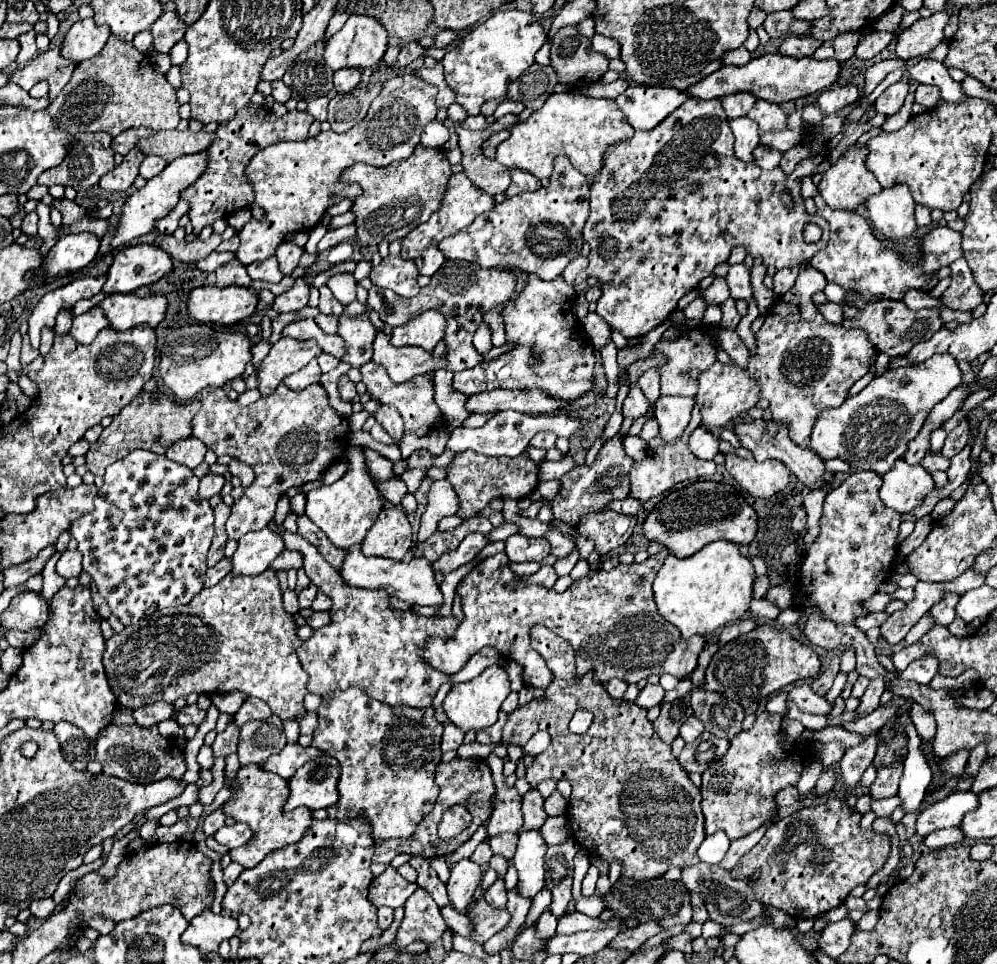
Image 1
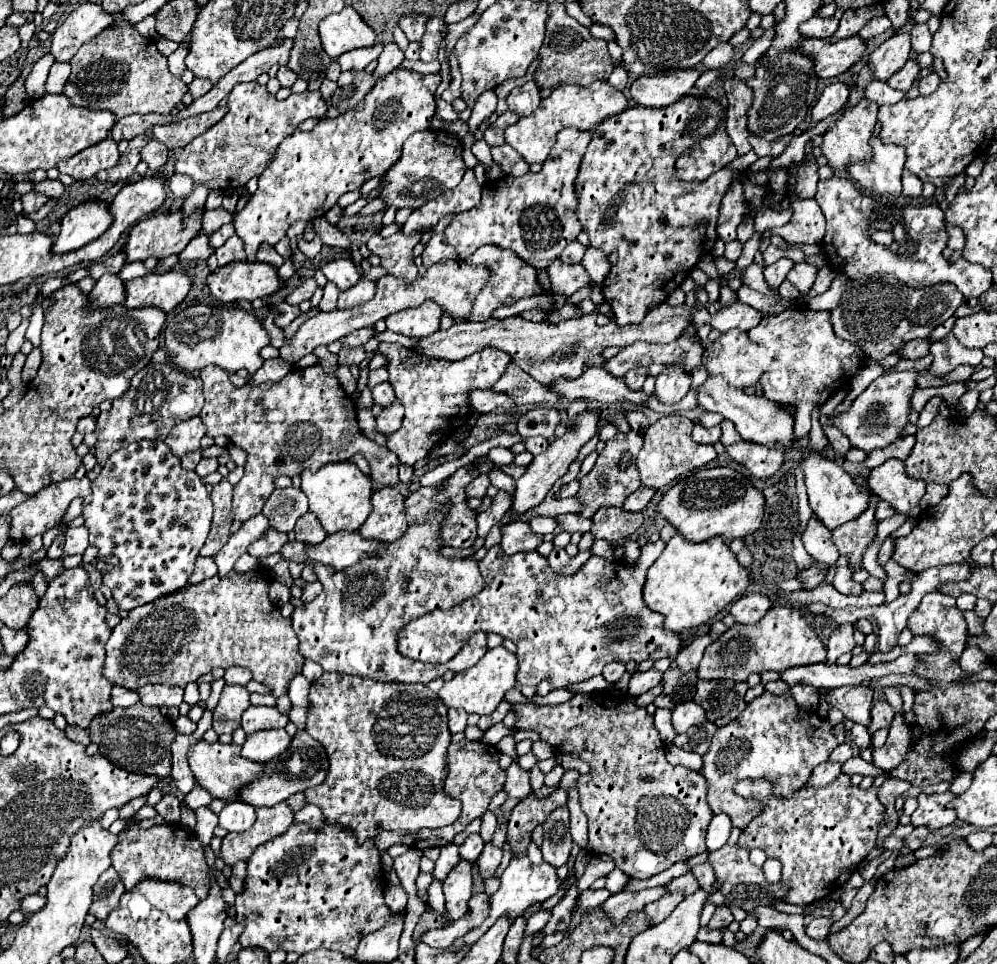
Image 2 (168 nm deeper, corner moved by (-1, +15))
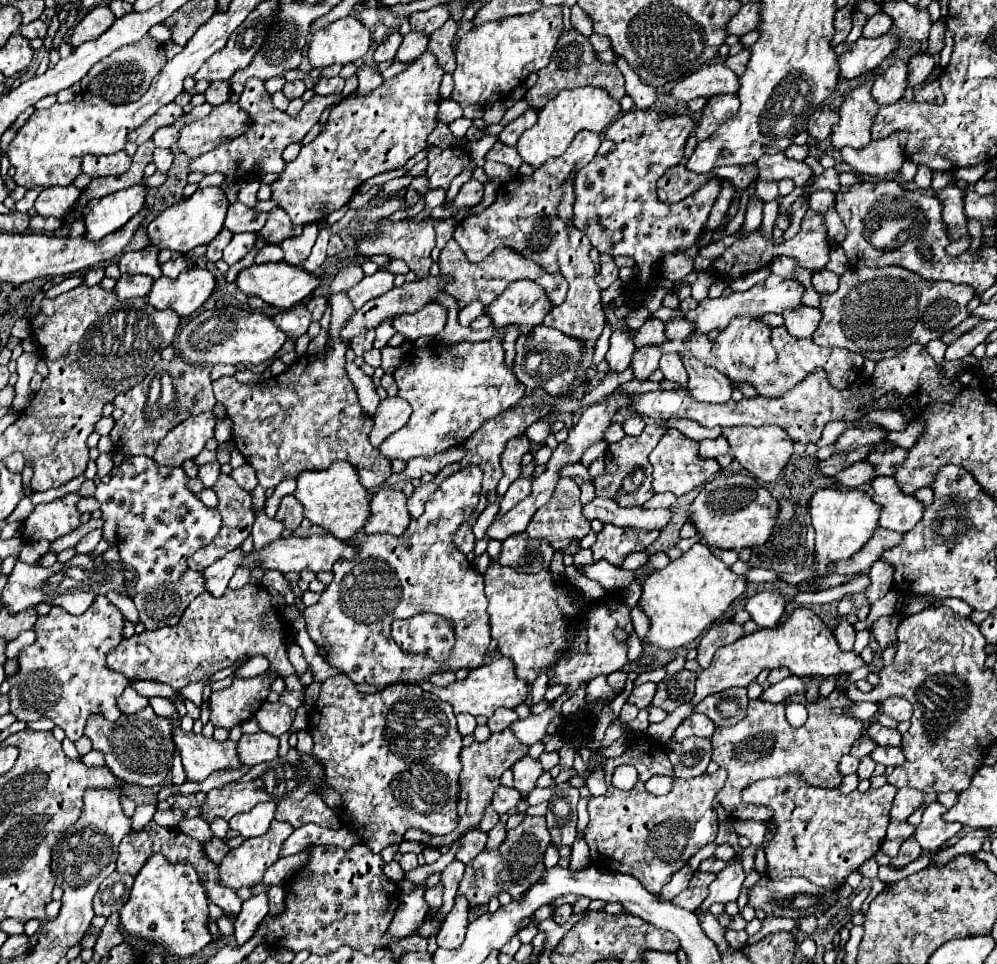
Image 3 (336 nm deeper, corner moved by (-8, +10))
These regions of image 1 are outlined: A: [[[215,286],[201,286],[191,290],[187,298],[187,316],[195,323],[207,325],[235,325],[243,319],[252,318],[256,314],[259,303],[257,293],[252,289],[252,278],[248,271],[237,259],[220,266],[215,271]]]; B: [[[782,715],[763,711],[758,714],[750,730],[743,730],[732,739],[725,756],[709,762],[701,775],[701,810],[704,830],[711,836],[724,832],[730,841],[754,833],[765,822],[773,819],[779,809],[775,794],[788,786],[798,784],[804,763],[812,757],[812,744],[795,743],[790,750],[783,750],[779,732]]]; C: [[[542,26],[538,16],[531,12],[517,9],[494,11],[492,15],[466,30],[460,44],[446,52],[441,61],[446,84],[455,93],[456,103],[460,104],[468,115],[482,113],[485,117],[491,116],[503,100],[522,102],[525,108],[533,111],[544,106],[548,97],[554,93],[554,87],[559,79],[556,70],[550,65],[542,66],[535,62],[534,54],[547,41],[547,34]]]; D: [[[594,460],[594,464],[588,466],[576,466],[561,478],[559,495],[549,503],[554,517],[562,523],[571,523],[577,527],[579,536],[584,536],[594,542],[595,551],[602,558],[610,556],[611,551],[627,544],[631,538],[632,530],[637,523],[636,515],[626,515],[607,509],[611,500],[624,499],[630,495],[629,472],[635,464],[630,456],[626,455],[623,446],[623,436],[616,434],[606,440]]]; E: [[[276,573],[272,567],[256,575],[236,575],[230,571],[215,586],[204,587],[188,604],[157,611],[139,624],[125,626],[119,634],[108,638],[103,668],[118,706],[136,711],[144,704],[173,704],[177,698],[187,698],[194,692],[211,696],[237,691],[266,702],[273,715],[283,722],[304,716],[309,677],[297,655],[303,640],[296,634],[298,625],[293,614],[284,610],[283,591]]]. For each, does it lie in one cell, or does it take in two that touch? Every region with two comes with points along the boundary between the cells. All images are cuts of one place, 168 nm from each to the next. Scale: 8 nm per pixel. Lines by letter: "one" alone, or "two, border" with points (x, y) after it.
A: two, border (215, 286), (240, 285), (250, 287)
B: one
C: two, border (534, 61), (518, 78), (507, 84), (503, 95), (488, 99), (480, 107), (481, 112)
D: two, border (606, 509), (589, 511), (579, 519), (576, 526)
E: one

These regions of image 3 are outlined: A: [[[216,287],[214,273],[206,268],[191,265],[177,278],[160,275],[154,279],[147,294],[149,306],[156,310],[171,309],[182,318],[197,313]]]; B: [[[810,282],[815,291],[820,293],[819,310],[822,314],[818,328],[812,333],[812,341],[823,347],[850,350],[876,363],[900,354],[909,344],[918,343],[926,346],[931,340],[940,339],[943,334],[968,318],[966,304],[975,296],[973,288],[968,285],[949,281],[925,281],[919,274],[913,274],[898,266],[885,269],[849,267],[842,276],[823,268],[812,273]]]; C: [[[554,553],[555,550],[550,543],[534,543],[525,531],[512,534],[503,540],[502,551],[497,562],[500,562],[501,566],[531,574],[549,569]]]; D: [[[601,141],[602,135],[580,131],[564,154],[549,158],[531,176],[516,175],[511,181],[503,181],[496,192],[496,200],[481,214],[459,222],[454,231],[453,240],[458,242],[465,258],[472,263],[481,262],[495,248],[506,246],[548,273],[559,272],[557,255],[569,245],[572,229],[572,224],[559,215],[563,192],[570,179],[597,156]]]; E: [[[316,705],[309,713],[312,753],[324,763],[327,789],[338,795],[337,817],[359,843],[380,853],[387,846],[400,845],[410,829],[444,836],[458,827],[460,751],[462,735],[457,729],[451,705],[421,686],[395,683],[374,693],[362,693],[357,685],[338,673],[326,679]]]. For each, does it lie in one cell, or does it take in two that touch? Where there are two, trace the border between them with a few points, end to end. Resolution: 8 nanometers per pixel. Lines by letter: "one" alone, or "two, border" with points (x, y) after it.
A: one
B: two, border (840, 276), (838, 286), (834, 291), (820, 293)
C: one
D: one
E: one

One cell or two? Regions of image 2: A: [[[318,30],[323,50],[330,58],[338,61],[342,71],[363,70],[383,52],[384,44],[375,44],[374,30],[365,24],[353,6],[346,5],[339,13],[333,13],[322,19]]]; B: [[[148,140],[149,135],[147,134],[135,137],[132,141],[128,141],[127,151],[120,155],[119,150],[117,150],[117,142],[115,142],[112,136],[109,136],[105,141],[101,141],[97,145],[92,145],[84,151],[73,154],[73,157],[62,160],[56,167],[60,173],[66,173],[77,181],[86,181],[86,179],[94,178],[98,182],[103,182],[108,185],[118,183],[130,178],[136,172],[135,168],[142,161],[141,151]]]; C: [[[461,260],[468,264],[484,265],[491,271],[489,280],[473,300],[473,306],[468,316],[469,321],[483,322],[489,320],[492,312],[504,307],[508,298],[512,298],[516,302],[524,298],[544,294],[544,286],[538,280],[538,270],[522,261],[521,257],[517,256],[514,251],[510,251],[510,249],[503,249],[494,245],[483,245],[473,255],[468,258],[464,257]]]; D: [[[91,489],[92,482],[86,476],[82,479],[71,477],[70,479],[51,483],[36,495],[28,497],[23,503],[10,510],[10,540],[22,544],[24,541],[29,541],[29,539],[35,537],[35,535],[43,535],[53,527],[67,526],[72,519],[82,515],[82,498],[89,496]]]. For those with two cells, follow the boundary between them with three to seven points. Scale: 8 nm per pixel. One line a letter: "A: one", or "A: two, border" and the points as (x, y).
A: two, border (374, 44), (347, 50), (336, 59)
B: two, border (120, 155), (113, 166), (101, 169), (94, 177)
C: one
D: two, border (81, 498), (77, 496), (68, 505), (61, 520), (63, 524)

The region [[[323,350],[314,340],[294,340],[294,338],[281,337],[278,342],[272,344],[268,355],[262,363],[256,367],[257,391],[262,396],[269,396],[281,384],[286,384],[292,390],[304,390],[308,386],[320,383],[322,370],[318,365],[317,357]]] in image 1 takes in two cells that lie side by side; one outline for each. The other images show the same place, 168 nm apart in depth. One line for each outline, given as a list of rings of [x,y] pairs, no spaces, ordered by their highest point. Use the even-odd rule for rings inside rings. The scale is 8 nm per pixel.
[[[281,337],[272,344],[268,355],[256,367],[257,391],[260,391],[262,396],[269,396],[283,383],[284,378],[300,371],[322,352],[314,340],[301,341]]]
[[[313,358],[300,371],[284,378],[283,384],[292,388],[292,390],[304,390],[312,384],[320,383],[320,376],[322,376],[322,370],[318,365],[317,358]]]

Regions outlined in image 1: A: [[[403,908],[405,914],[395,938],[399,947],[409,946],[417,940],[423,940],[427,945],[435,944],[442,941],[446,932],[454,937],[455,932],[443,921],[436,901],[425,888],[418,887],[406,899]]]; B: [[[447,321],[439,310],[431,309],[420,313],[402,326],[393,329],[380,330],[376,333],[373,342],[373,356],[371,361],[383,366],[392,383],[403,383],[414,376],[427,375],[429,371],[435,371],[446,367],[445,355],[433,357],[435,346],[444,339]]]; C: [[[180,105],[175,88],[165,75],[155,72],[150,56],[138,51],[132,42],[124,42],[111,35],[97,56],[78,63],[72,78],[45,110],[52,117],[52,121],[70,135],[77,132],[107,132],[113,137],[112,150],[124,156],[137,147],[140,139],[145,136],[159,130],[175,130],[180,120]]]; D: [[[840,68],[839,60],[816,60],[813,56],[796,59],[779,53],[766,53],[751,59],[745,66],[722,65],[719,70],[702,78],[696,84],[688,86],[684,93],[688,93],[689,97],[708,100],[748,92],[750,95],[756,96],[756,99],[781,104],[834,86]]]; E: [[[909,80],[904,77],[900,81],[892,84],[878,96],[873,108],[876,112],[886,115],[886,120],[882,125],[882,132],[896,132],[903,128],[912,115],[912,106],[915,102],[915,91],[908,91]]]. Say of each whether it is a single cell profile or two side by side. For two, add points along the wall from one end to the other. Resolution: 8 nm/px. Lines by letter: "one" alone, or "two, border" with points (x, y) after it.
A: one
B: two, border (389, 330), (389, 341), (392, 344), (397, 346), (415, 345), (431, 353)
C: two, border (153, 132), (148, 127), (128, 127), (113, 137)
D: one
E: two, border (908, 91), (901, 107), (886, 117)

